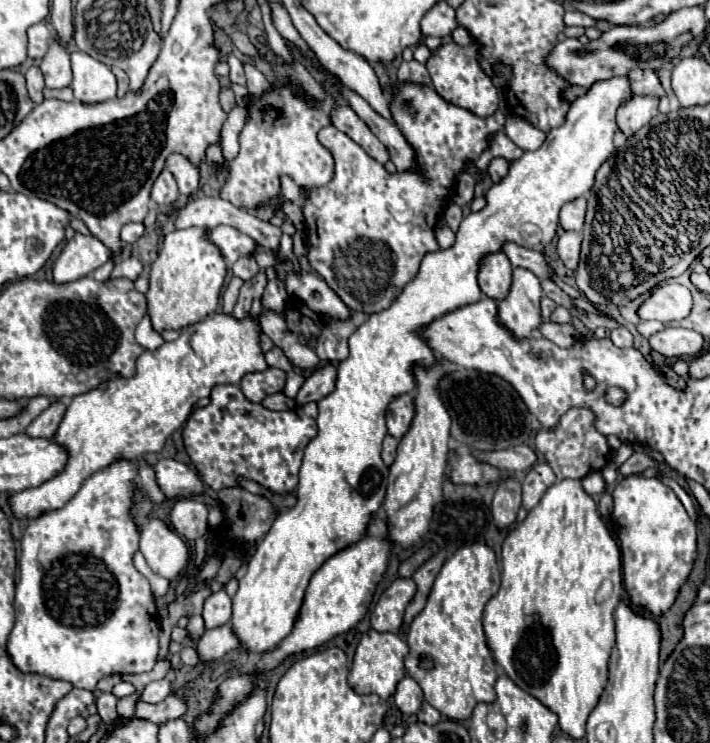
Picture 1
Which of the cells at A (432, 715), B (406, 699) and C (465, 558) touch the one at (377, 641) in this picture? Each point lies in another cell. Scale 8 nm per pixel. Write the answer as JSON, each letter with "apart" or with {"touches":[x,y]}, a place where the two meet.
{"A":"apart","B":{"touches":[396,686]},"C":{"touches":[406,654]}}

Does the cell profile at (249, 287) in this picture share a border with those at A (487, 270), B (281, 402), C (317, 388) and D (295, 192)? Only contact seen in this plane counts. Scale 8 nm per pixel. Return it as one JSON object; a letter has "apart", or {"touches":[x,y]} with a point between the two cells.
{"A":"apart","B":"apart","C":"apart","D":"apart"}

